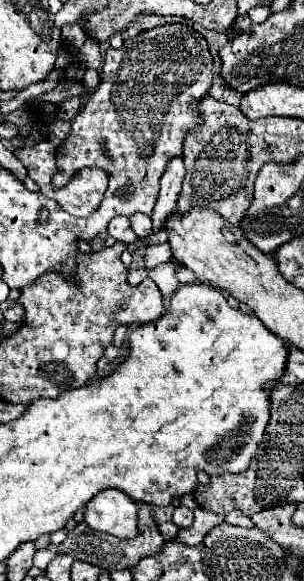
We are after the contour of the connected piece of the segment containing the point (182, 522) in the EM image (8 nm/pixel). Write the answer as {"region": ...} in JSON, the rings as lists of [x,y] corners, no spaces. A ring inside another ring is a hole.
{"region":[[[178,505],[176,511],[174,511],[174,515],[172,515],[172,521],[174,521],[180,529],[186,529],[186,527],[192,525],[192,521],[194,521],[194,513],[192,513],[186,505]]]}

